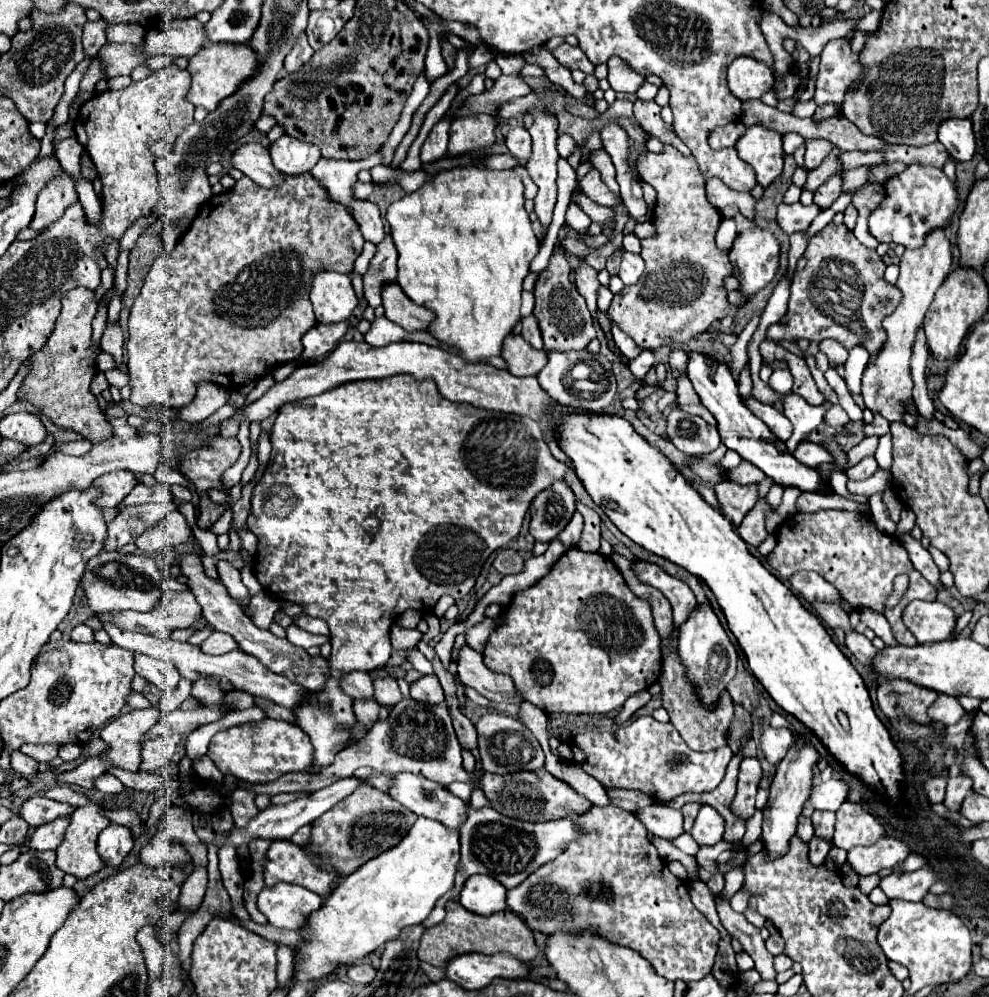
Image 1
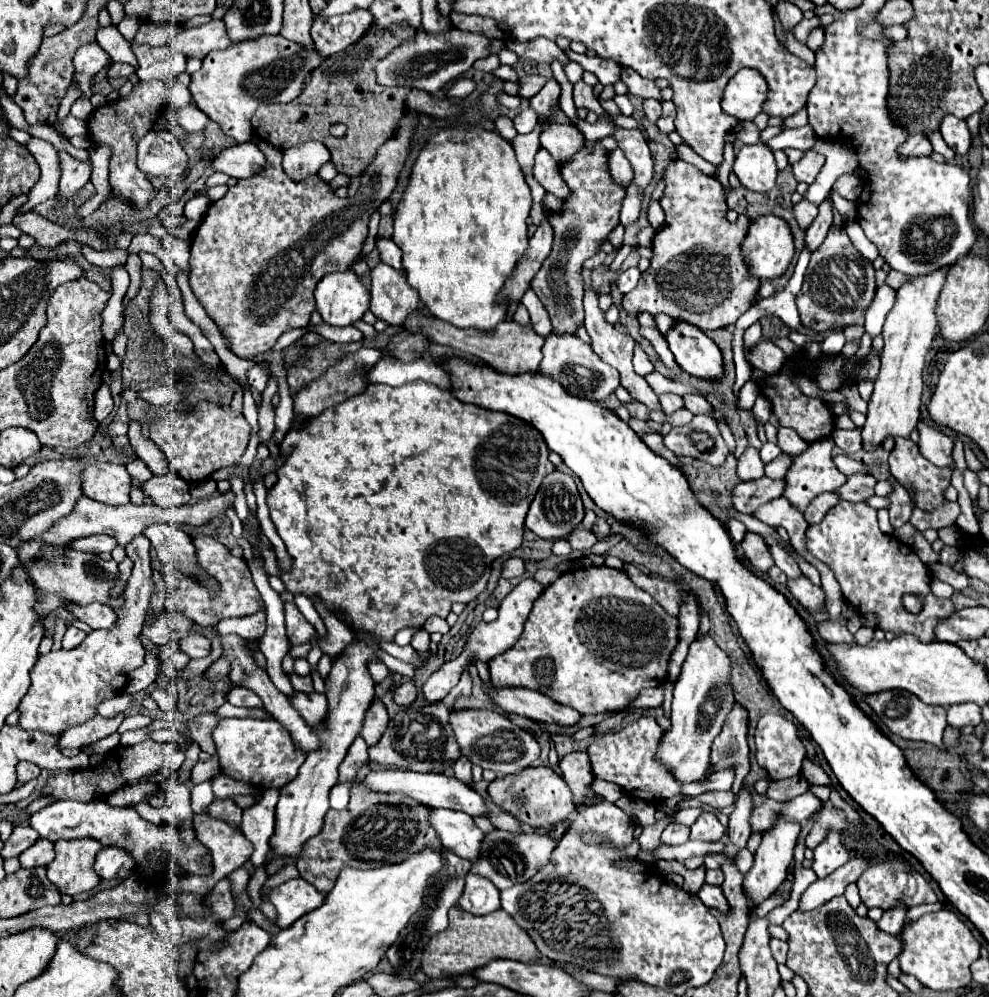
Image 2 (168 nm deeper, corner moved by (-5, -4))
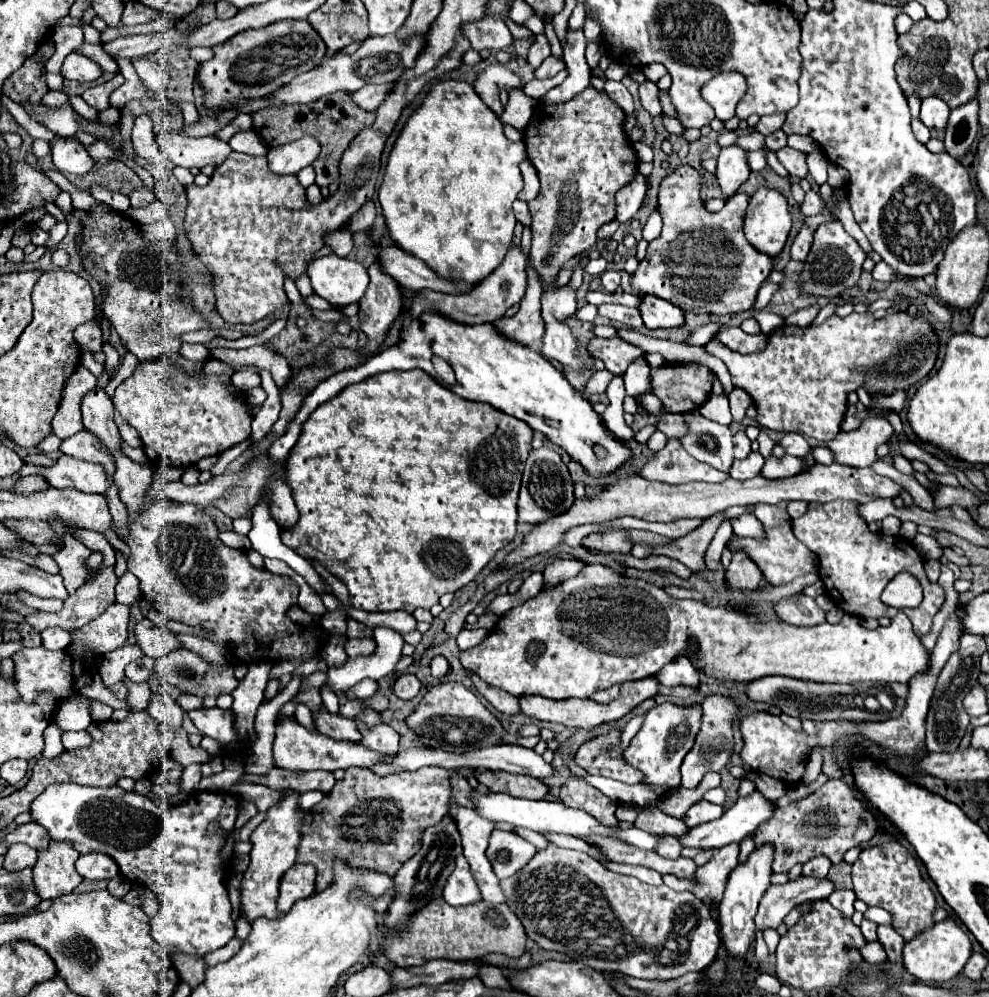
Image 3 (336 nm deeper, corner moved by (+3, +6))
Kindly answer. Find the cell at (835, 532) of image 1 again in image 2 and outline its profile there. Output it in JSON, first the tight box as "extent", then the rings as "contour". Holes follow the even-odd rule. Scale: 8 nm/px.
{"extent":[806,501,954,643],"contour":[[[840,501],[820,523],[808,525],[806,549],[834,571],[846,601],[850,601],[860,613],[876,613],[880,617],[880,629],[892,631],[896,637],[908,633],[922,643],[930,643],[934,641],[934,627],[938,619],[948,617],[954,611],[950,599],[940,599],[938,605],[938,599],[930,591],[932,575],[928,567],[922,567],[922,561],[912,547],[878,529],[876,509],[866,503]],[[904,595],[920,597],[922,611],[916,615],[906,611],[902,605]]]}

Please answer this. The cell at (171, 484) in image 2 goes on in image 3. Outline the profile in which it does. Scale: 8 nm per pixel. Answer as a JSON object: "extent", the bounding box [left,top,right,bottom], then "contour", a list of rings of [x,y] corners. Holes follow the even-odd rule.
{"extent":[164,455,298,529],"contour":[[[264,455],[264,459],[256,459],[256,463],[246,463],[244,471],[230,471],[224,475],[216,475],[212,477],[208,483],[204,485],[194,485],[188,487],[184,483],[168,483],[164,489],[164,495],[170,499],[176,499],[180,503],[192,503],[198,507],[204,507],[204,503],[216,503],[216,509],[220,509],[226,517],[230,519],[238,519],[238,517],[252,517],[252,507],[264,499],[268,501],[268,509],[272,519],[278,523],[278,527],[282,529],[290,529],[294,527],[294,523],[298,521],[298,509],[294,505],[292,499],[292,489],[286,483],[286,461],[274,461],[270,455]]]}

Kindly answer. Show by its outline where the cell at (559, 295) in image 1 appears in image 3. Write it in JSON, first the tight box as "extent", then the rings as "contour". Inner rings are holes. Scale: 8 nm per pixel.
{"extent":[524,85,638,291],"contour":[[[588,85],[582,93],[578,93],[574,99],[566,101],[566,103],[558,103],[558,105],[544,105],[544,103],[536,103],[534,105],[534,113],[532,113],[532,119],[530,123],[526,125],[524,129],[524,143],[526,143],[526,153],[528,153],[528,161],[534,165],[534,169],[538,171],[538,177],[540,177],[540,183],[542,183],[542,189],[540,189],[540,195],[534,199],[534,201],[528,201],[528,207],[530,207],[530,213],[532,213],[532,251],[530,251],[530,259],[532,259],[532,265],[536,267],[536,271],[540,273],[540,279],[542,279],[542,287],[544,291],[550,291],[554,289],[554,279],[558,275],[558,269],[560,265],[564,265],[568,259],[576,257],[578,253],[582,251],[588,251],[598,239],[596,239],[596,231],[604,225],[604,223],[610,223],[614,217],[616,217],[616,191],[622,189],[626,183],[632,181],[632,177],[636,175],[638,171],[638,157],[632,149],[632,145],[628,145],[628,135],[622,133],[622,123],[624,123],[624,117],[626,113],[622,111],[622,107],[618,107],[608,95],[606,91],[598,91],[594,89],[592,85]]]}

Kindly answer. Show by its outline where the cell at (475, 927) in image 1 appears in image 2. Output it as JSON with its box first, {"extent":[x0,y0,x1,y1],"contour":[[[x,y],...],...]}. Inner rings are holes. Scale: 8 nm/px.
{"extent":[422,905,538,979],"contour":[[[456,905],[450,909],[448,929],[432,935],[430,943],[426,945],[424,957],[422,957],[422,971],[430,979],[442,979],[450,975],[470,973],[492,959],[514,959],[514,961],[534,963],[538,959],[538,949],[528,937],[528,933],[520,929],[516,921],[508,913],[504,913],[504,909],[476,917]]]}

